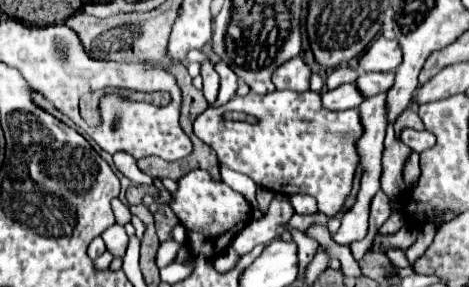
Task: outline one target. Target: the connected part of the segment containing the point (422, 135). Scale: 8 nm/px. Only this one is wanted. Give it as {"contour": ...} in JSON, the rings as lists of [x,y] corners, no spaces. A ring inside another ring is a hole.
{"contour":[[[404,129],[400,135],[400,141],[404,145],[408,145],[412,151],[422,153],[424,149],[430,149],[436,141],[436,137],[432,137],[432,133],[428,131],[416,131],[416,129]]]}

